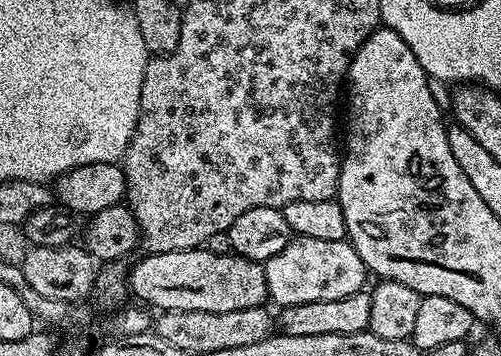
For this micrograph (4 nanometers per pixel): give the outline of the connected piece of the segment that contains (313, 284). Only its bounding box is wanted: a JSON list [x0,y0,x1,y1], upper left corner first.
[264,236,368,309]

